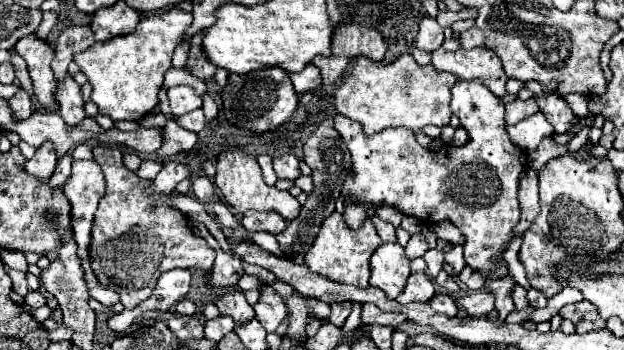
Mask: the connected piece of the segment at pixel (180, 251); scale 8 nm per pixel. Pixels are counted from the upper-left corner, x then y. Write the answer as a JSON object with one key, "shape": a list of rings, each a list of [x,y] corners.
{"shape":[[[94,146],[94,160],[104,172],[106,178],[106,196],[100,200],[96,216],[94,216],[94,226],[92,226],[92,244],[90,244],[90,262],[94,268],[94,274],[98,276],[100,284],[106,288],[114,288],[114,292],[120,294],[120,302],[124,308],[134,308],[146,298],[150,298],[154,284],[162,272],[168,272],[172,268],[212,268],[216,252],[206,244],[204,238],[198,238],[190,232],[186,226],[186,216],[178,210],[172,208],[162,208],[162,206],[152,206],[152,200],[166,200],[166,196],[146,196],[144,190],[150,186],[150,182],[142,182],[134,172],[130,172],[122,164],[122,152],[118,148],[110,146]]]}

